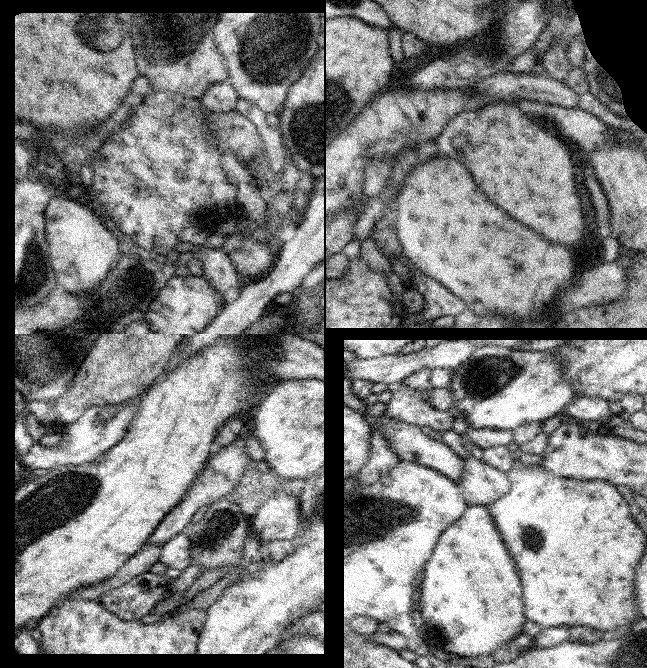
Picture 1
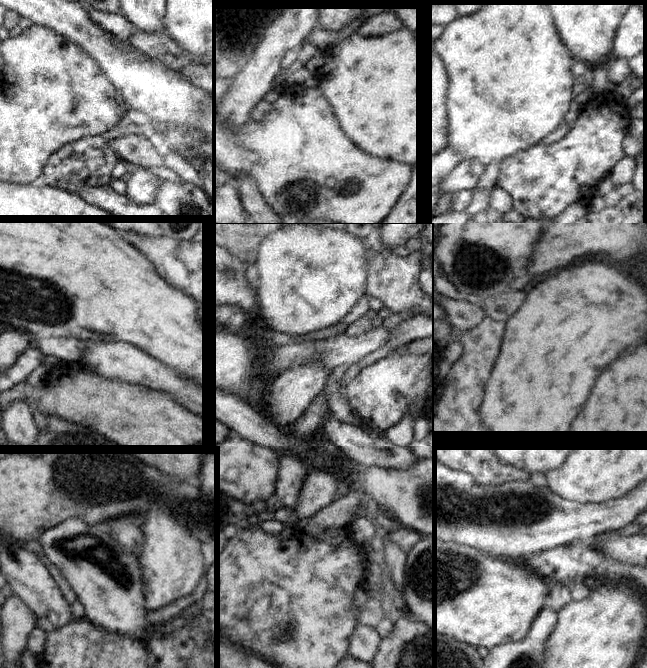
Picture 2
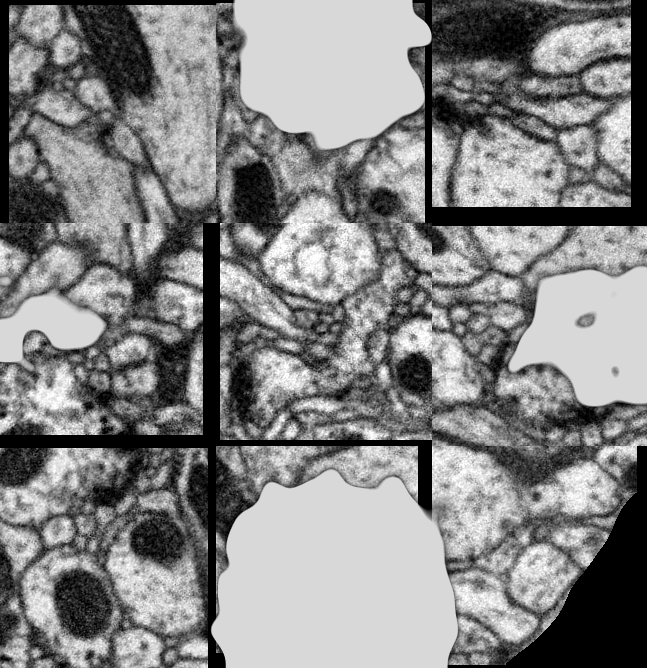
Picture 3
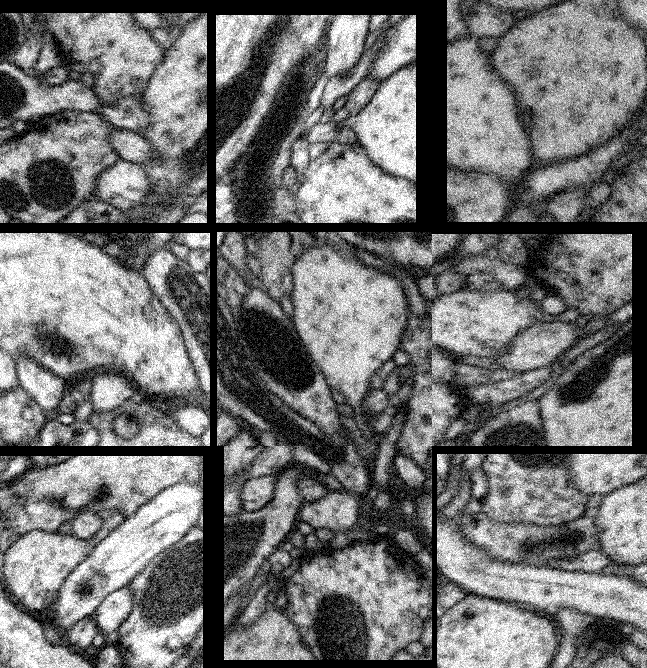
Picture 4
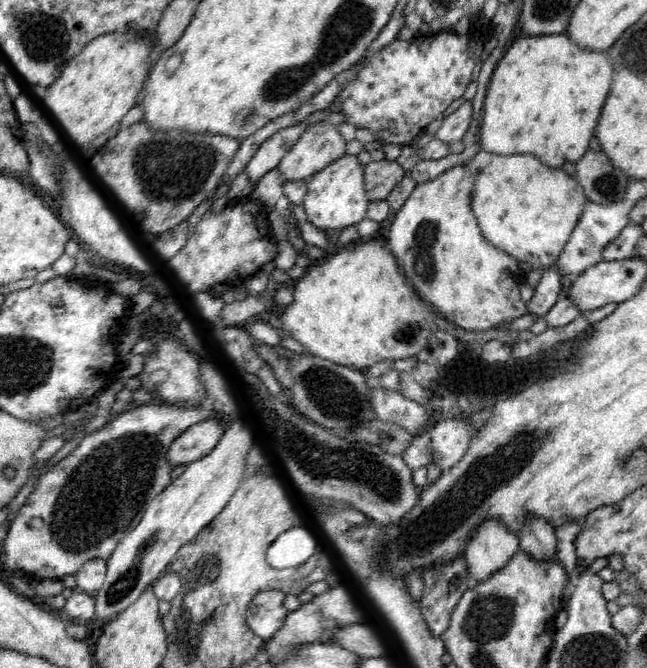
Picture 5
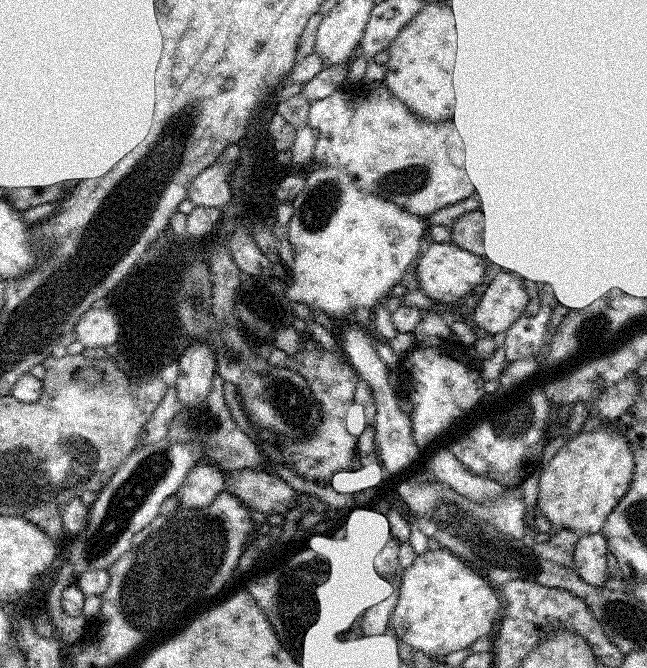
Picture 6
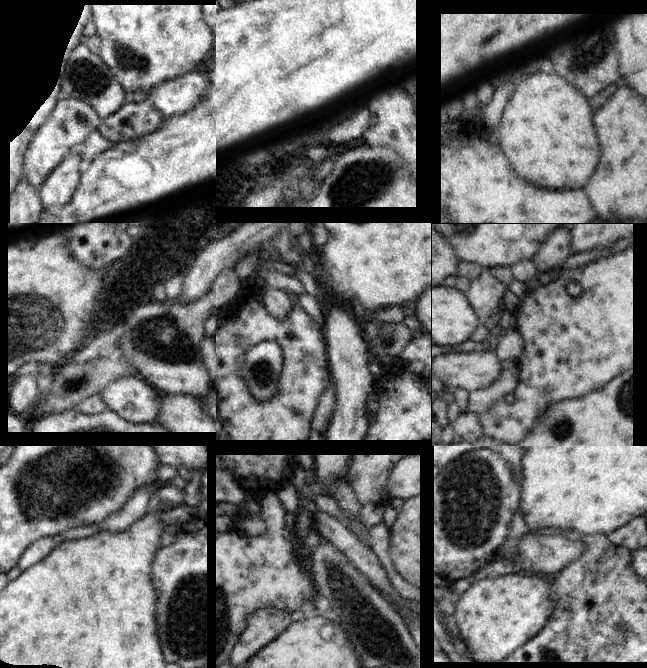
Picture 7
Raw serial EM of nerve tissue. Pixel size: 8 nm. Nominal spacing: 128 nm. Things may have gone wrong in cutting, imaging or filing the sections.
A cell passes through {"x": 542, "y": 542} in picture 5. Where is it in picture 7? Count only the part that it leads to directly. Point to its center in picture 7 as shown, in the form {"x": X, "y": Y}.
{"x": 215, "y": 9}

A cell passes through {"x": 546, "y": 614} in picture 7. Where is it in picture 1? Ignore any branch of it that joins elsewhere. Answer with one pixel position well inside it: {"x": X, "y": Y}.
{"x": 532, "y": 175}

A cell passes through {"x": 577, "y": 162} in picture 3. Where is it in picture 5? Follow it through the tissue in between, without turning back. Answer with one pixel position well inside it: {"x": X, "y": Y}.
{"x": 599, "y": 223}

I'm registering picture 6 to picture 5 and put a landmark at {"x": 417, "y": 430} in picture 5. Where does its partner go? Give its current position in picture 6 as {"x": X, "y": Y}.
{"x": 217, "y": 224}

